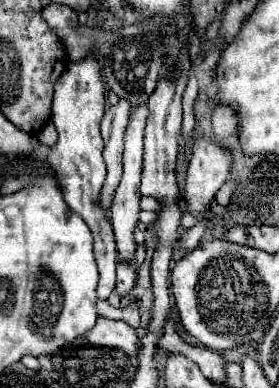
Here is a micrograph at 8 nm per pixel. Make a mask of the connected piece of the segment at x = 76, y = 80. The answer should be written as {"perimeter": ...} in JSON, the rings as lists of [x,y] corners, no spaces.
{"perimeter":[[[87,54],[83,60],[69,62],[65,72],[55,82],[55,98],[53,98],[53,124],[59,132],[59,140],[53,148],[37,146],[35,156],[47,158],[57,174],[57,182],[63,190],[63,198],[73,212],[77,212],[89,226],[93,234],[93,252],[99,268],[99,300],[107,300],[115,290],[115,264],[117,264],[117,248],[111,230],[111,222],[107,214],[97,204],[101,186],[105,182],[105,162],[103,162],[103,138],[99,132],[99,124],[105,112],[105,86],[101,76],[99,62]]]}

